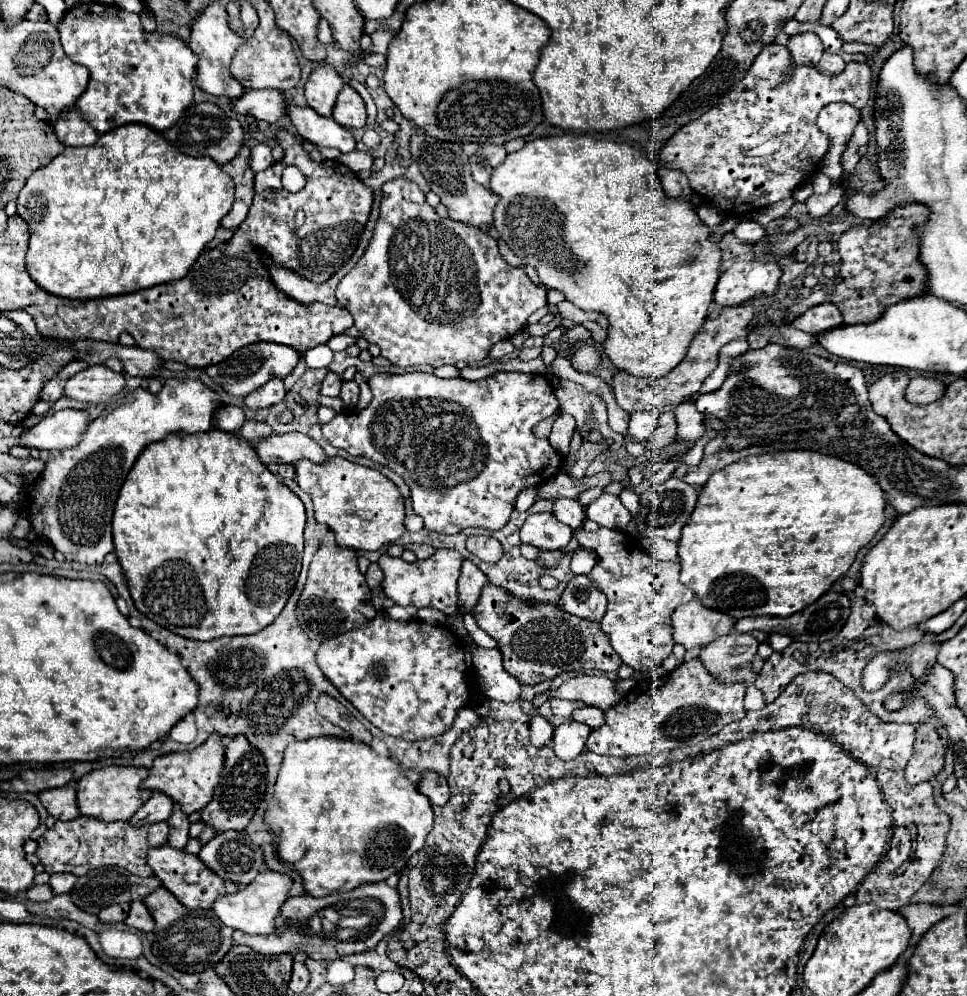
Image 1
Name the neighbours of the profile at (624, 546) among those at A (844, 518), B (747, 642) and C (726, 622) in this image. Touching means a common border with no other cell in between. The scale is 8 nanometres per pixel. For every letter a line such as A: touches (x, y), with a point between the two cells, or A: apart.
A: touches (684, 583)
B: apart
C: touches (671, 616)

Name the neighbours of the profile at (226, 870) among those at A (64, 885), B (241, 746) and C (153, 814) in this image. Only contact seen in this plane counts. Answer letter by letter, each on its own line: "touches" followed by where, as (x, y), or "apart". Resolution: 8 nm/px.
A: apart
B: touches (230, 829)
C: apart

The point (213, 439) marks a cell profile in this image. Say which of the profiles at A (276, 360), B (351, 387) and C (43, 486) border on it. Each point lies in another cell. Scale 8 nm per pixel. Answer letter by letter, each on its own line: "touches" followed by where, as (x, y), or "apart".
A: apart
B: apart
C: touches (131, 468)

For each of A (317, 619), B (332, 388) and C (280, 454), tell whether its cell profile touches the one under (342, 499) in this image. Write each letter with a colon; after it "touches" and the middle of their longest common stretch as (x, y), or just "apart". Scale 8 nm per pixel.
A: touches (339, 544)
B: apart
C: touches (311, 461)

